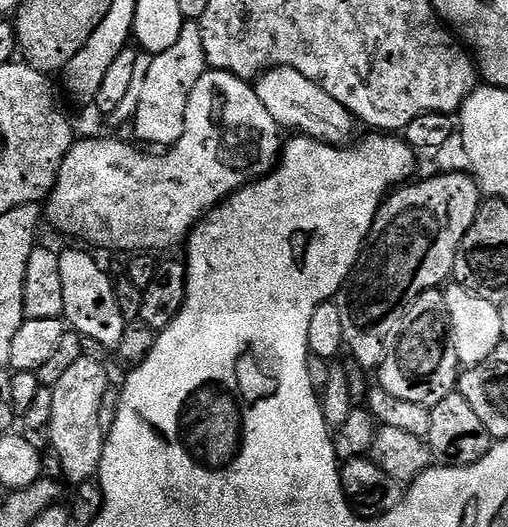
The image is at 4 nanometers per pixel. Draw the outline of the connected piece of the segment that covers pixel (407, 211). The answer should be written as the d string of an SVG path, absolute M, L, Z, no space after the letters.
M447 171L444 175L435 175L432 179L414 183L392 190L384 198L379 212L371 221L371 228L359 250L355 268L351 270L351 275L337 296L341 325L345 329L344 348L349 352L350 358L361 361L361 365L368 369L377 369L383 364L389 337L400 324L409 305L413 305L413 301L417 301L417 297L421 297L421 293L425 293L430 287L442 288L448 282L446 279L452 278L461 241L465 233L469 233L479 212L481 188L470 174Z

